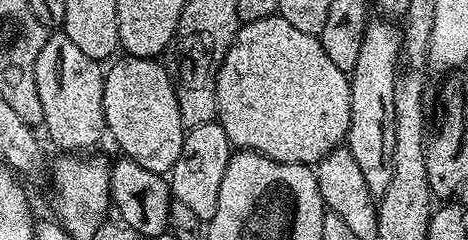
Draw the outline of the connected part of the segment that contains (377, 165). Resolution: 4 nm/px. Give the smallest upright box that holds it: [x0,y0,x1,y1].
[347,18,401,197]

